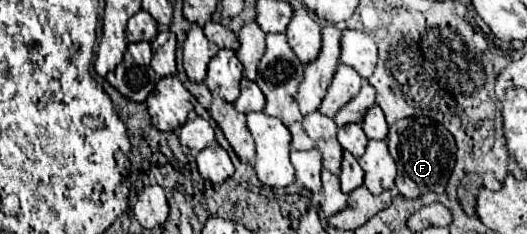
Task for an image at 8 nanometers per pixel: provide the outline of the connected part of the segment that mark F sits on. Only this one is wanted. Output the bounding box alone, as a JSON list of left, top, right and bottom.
[385,116,455,198]

